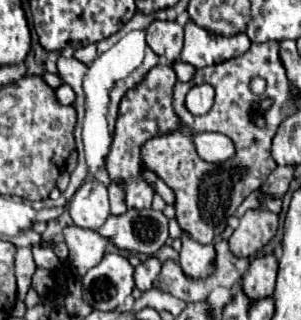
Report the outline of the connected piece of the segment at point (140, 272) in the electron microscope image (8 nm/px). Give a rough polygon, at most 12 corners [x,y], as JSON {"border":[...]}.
{"border":[[147,258],[135,268],[135,286],[141,292],[159,282],[161,262]]}

